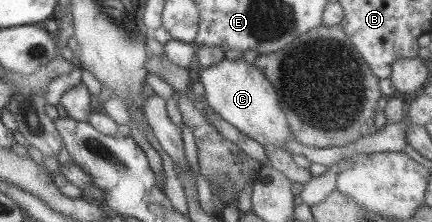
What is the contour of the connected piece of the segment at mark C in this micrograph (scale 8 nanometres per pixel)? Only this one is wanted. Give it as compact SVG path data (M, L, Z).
M224 59L216 65L201 68L195 79L204 85L208 105L224 121L228 121L248 138L262 144L268 150L283 147L292 139L288 118L282 111L277 91L256 65L251 65L244 59Z

